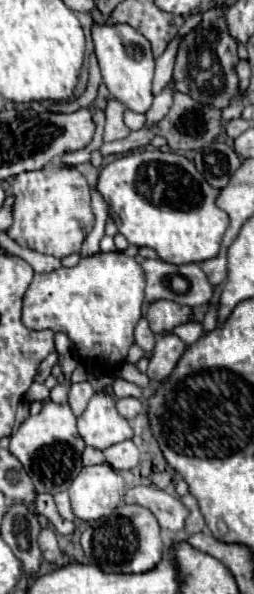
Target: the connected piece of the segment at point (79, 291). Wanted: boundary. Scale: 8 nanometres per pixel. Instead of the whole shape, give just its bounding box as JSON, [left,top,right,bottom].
[22,252,144,368]

